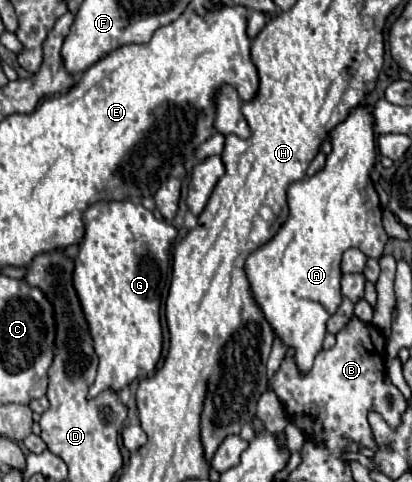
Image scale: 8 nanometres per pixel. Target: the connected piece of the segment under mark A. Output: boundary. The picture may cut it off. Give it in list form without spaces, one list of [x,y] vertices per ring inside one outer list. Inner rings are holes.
[[[357,106],[349,118],[331,130],[329,136],[333,144],[333,152],[327,156],[327,166],[317,172],[313,178],[305,178],[289,186],[287,190],[287,206],[289,216],[279,232],[261,248],[249,254],[245,260],[245,274],[249,280],[251,296],[259,310],[263,312],[265,320],[273,328],[275,338],[279,338],[287,348],[295,350],[295,366],[299,374],[307,374],[315,356],[321,350],[325,338],[325,324],[337,312],[343,294],[341,294],[341,254],[347,248],[359,248],[369,258],[381,258],[389,236],[381,226],[381,204],[379,196],[373,188],[369,172],[375,164],[377,150],[375,150],[375,132],[373,132],[373,116],[371,108]]]

